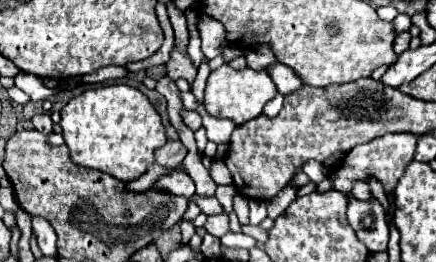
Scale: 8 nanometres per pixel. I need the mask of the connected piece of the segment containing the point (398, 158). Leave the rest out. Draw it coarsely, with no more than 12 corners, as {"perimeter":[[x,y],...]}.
{"perimeter":[[390,133],[354,147],[330,173],[352,199],[356,181],[386,195],[414,159],[418,137]]}

